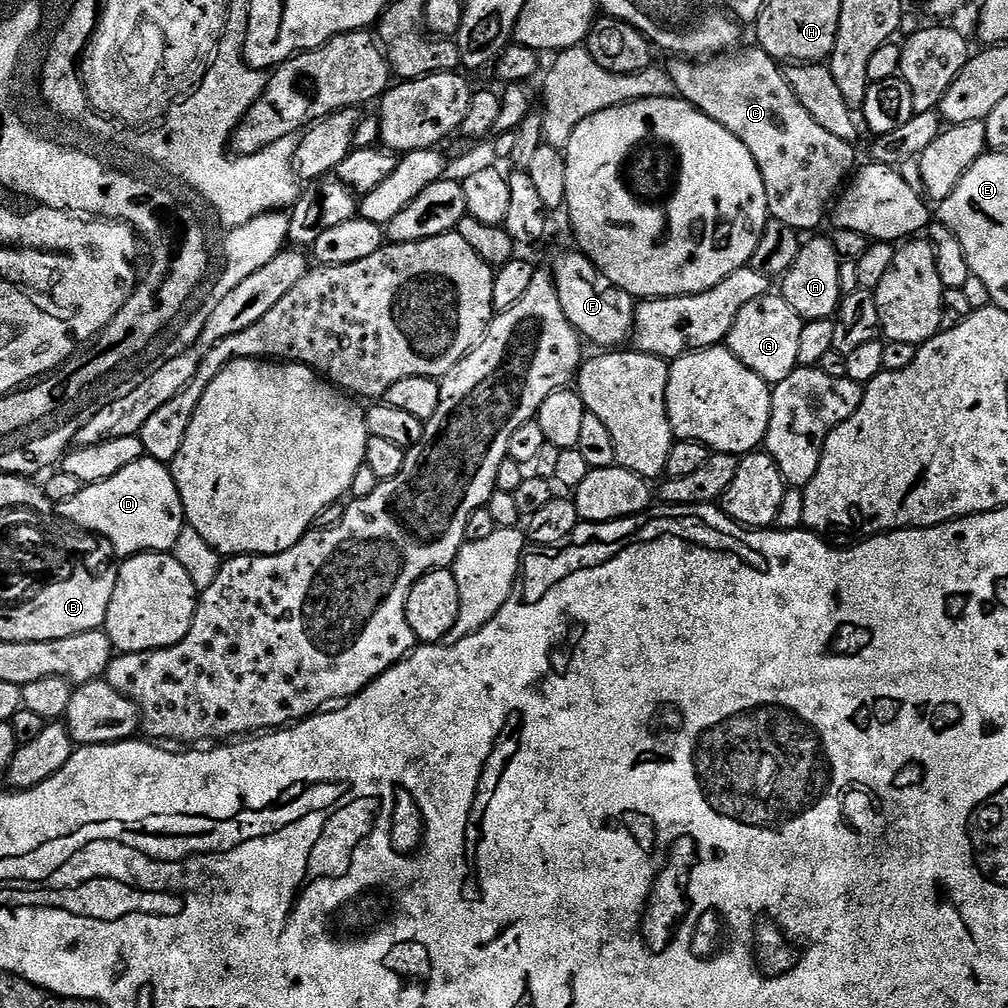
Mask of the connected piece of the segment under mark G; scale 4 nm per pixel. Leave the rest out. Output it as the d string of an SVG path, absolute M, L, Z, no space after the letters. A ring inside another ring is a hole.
M769 294L742 306L738 318L734 318L734 326L730 326L730 334L726 346L758 378L762 378L769 386L781 384L798 367L798 342L802 335L801 320L794 310L784 301L783 295Z

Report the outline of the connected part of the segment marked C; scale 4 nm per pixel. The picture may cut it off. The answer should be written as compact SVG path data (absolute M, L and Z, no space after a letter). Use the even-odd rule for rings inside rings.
M744 46L739 50L729 50L719 56L707 58L672 58L666 64L666 71L674 82L675 95L679 99L694 105L702 114L714 118L714 122L730 130L730 134L734 134L734 138L738 138L738 142L742 142L742 146L750 150L750 158L754 158L762 174L767 215L778 222L786 222L786 226L801 234L808 234L816 230L811 228L818 227L824 218L826 220L830 205L853 175L857 167L856 152L849 141L830 134L830 130L818 126L818 122L810 118L810 113L798 102L785 69L778 61L760 47L751 47Z

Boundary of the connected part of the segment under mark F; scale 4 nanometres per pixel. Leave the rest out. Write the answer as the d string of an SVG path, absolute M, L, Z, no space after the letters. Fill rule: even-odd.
M579 250L564 252L557 258L554 279L560 290L566 318L570 318L576 331L589 345L601 344L599 347L604 350L623 345L620 343L626 340L626 333L636 319L637 301L631 294L621 288L613 288L606 274L602 274L593 260Z

